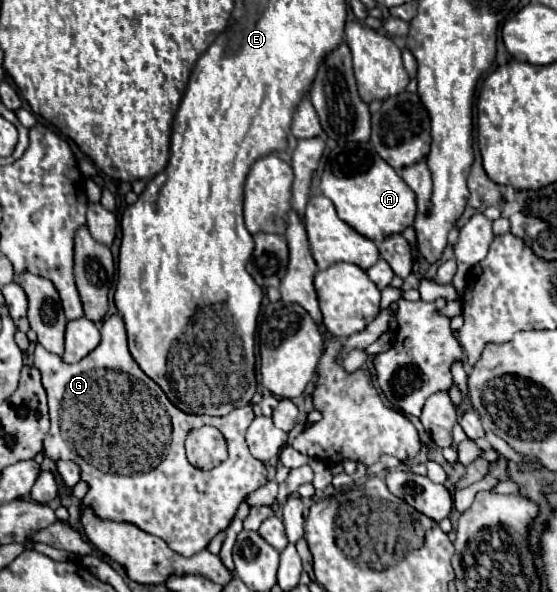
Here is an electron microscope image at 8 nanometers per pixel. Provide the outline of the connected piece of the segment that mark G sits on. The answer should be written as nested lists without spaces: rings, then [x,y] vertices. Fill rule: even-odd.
[[[119,313],[103,321],[101,343],[79,363],[67,365],[59,355],[49,353],[41,345],[37,345],[35,367],[41,371],[51,415],[51,429],[43,441],[43,451],[53,461],[71,459],[79,463],[81,479],[89,483],[89,493],[83,497],[83,503],[91,505],[101,519],[133,523],[139,529],[161,537],[179,555],[191,557],[205,549],[219,531],[225,531],[235,517],[239,503],[267,481],[265,465],[249,453],[249,447],[245,443],[247,425],[255,417],[251,405],[233,409],[225,417],[189,415],[177,409],[161,391],[161,387],[153,379],[149,379],[133,361],[127,349],[125,325]],[[203,425],[217,427],[225,435],[229,445],[229,457],[215,471],[195,469],[185,457],[185,437],[191,429]]]

